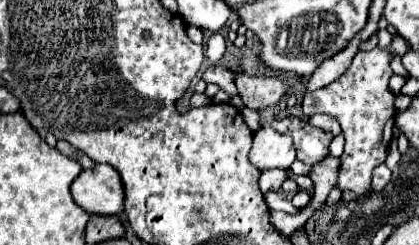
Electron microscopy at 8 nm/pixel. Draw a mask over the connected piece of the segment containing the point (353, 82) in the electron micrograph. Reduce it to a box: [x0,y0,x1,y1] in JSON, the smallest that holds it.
[303,47,397,201]

